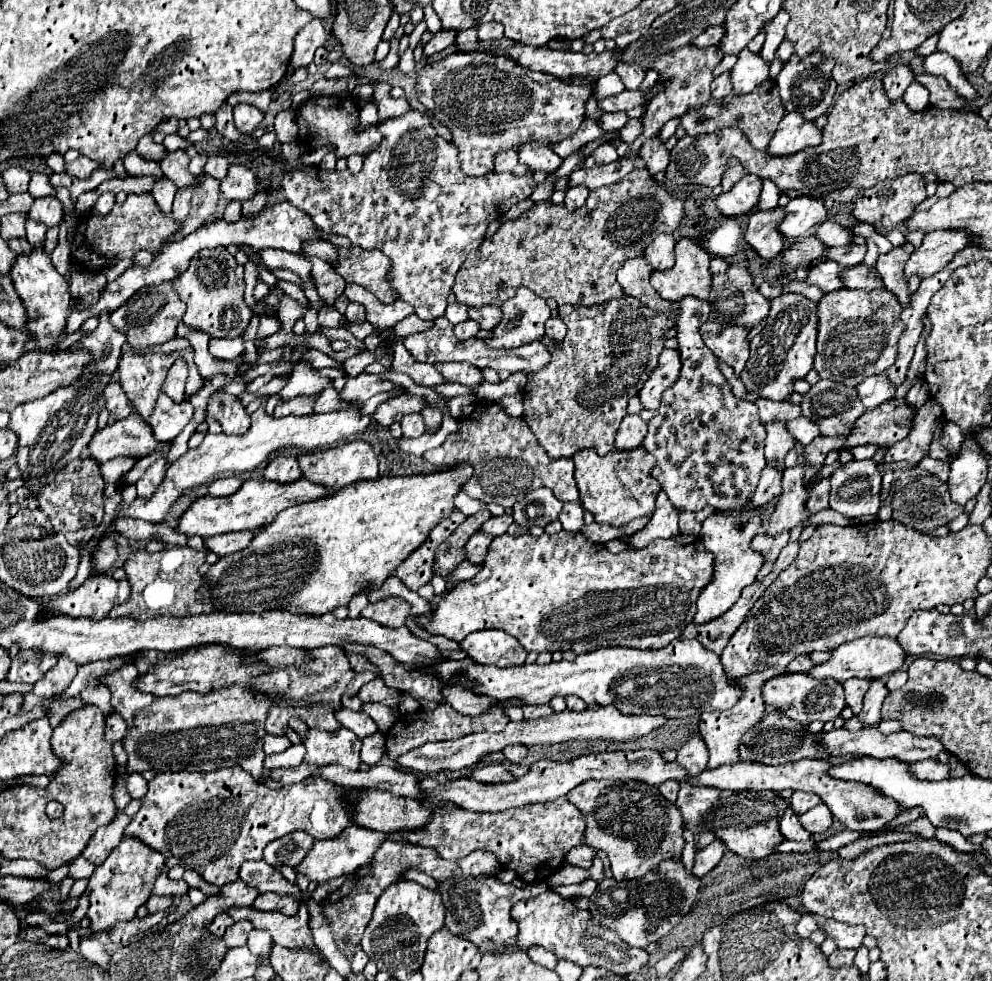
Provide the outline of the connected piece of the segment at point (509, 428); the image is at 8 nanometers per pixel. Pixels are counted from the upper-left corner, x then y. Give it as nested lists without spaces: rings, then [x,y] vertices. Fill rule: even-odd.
[[[479,402],[477,408],[473,410],[473,414],[467,416],[467,418],[461,418],[459,424],[461,424],[461,430],[457,434],[449,436],[443,446],[439,446],[435,450],[429,450],[423,458],[429,460],[431,464],[437,464],[437,466],[443,466],[443,468],[451,468],[451,466],[469,462],[475,472],[473,472],[471,482],[467,482],[463,486],[463,492],[467,496],[477,498],[477,500],[481,500],[485,504],[495,502],[495,504],[501,504],[505,508],[511,508],[529,490],[545,486],[545,488],[551,488],[553,494],[557,496],[557,500],[561,500],[561,502],[579,500],[579,490],[577,490],[577,484],[575,484],[575,478],[573,478],[573,462],[567,460],[567,458],[549,458],[545,454],[545,450],[541,450],[535,434],[529,430],[529,426],[525,426],[523,418],[507,416],[503,412],[503,408],[497,406],[497,404],[483,404],[483,402]]]

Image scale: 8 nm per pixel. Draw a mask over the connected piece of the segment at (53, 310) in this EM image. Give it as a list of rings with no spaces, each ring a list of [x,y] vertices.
[[[33,244],[33,250],[29,256],[19,254],[13,262],[13,270],[11,270],[11,278],[13,278],[13,286],[19,292],[19,296],[23,298],[23,304],[27,308],[29,314],[29,322],[27,322],[27,330],[29,334],[37,340],[37,348],[47,350],[51,344],[63,340],[63,328],[69,316],[69,308],[71,308],[71,294],[69,294],[69,284],[67,280],[53,268],[51,264],[51,256],[45,254],[43,244]]]

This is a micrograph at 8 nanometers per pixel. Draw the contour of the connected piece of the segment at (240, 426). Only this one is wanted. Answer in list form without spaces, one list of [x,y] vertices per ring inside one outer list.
[[[215,394],[209,398],[207,414],[215,418],[225,434],[245,434],[249,430],[249,414],[241,404],[239,396],[233,394]]]

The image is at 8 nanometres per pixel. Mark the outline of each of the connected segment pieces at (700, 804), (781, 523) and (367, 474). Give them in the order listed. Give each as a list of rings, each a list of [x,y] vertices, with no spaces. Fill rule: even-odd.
[[[681,782],[681,790],[679,790],[679,798],[677,798],[677,806],[683,814],[683,820],[687,822],[689,830],[695,834],[697,838],[697,848],[703,848],[707,844],[711,844],[715,840],[713,834],[709,834],[707,830],[701,832],[703,828],[699,826],[703,814],[715,804],[715,800],[719,798],[720,790],[717,788],[691,786],[689,782]]]
[[[797,464],[795,468],[787,468],[783,474],[783,496],[777,504],[775,512],[769,520],[769,532],[767,536],[777,536],[783,528],[795,528],[801,522],[803,510],[805,510],[805,466]]]
[[[363,440],[345,442],[345,444],[329,448],[325,452],[297,454],[297,462],[299,462],[299,468],[301,468],[301,472],[303,472],[303,476],[307,480],[317,482],[317,484],[325,484],[331,490],[341,490],[349,482],[355,482],[355,480],[373,480],[373,478],[379,476],[377,458],[373,454],[373,448],[367,442],[363,442]]]

